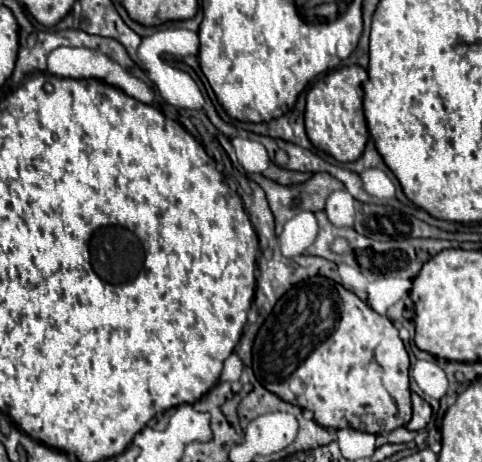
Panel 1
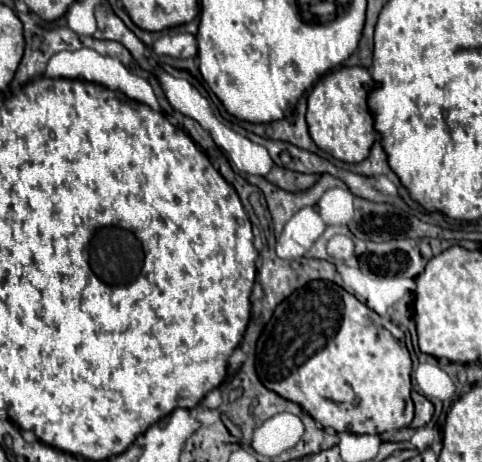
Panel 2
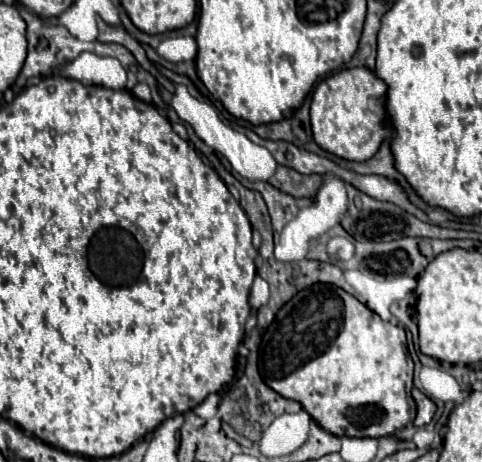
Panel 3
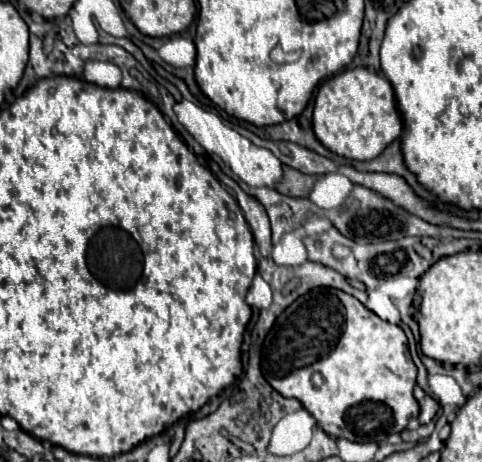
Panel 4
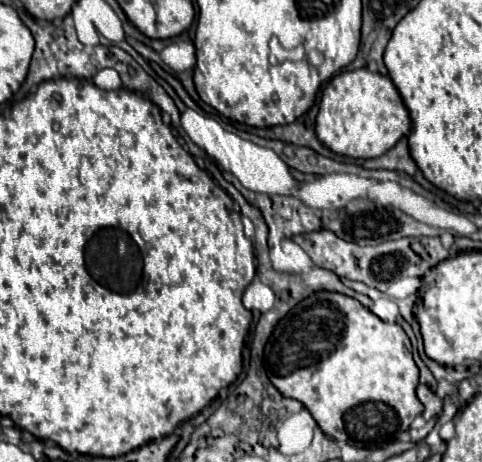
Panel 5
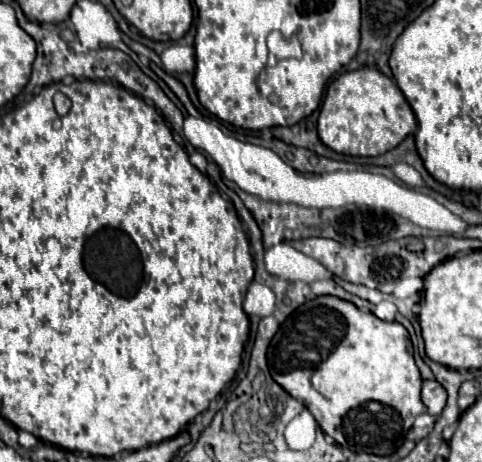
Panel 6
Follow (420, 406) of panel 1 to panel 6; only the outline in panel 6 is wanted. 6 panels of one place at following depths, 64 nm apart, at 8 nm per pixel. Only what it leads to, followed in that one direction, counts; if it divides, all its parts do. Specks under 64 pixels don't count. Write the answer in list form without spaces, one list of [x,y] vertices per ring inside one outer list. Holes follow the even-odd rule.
[[[424,380],[424,384],[422,384],[422,402],[428,408],[428,414],[438,416],[446,406],[446,390],[436,380]]]

